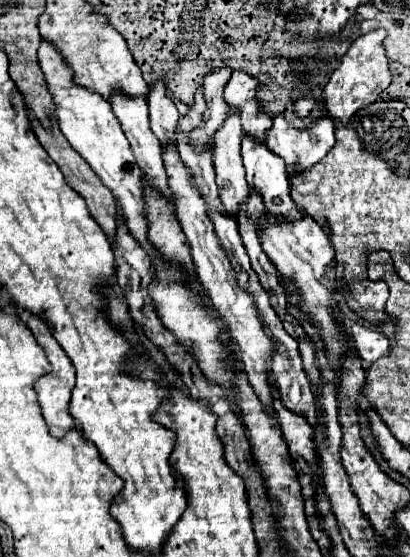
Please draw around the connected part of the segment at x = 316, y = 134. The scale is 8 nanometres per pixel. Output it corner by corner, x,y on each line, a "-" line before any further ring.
279,115
273,119
273,127
267,131
267,149
279,155
285,165
289,177
299,171
309,169
317,161
321,161
327,151
335,143
335,125
331,119
319,119
311,127
299,131

